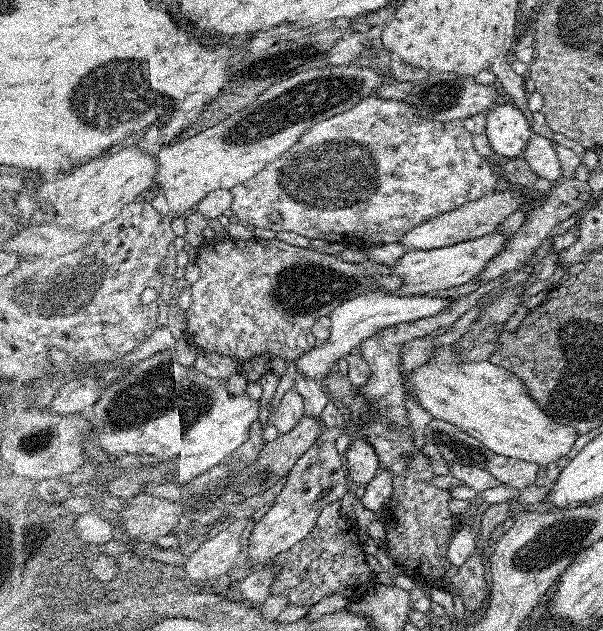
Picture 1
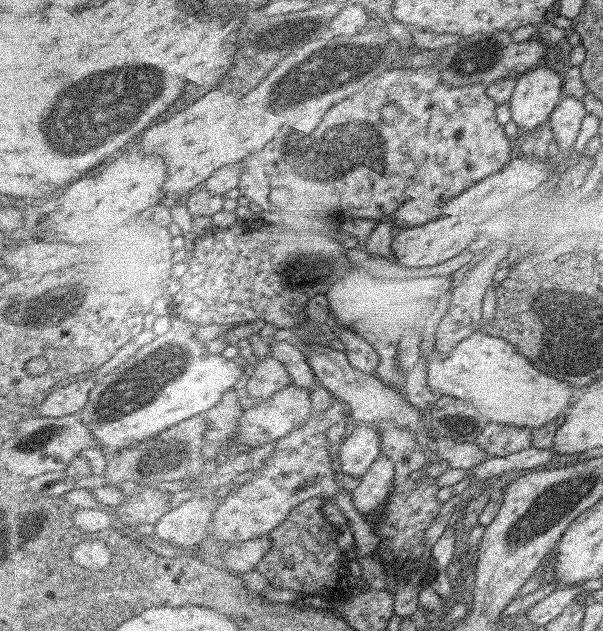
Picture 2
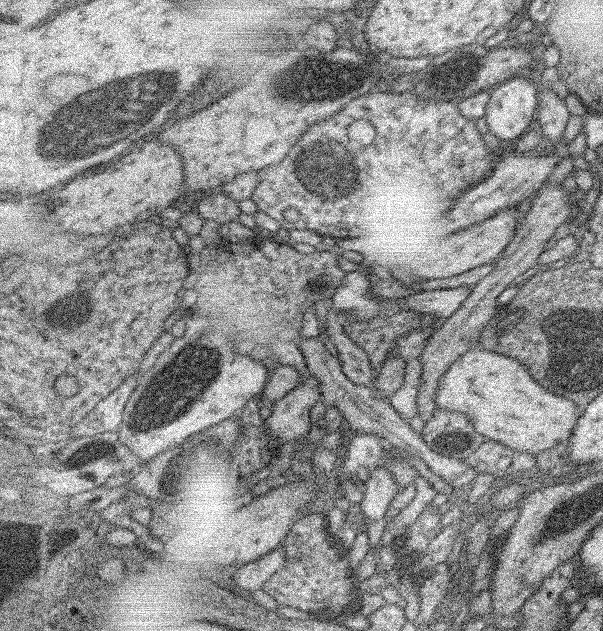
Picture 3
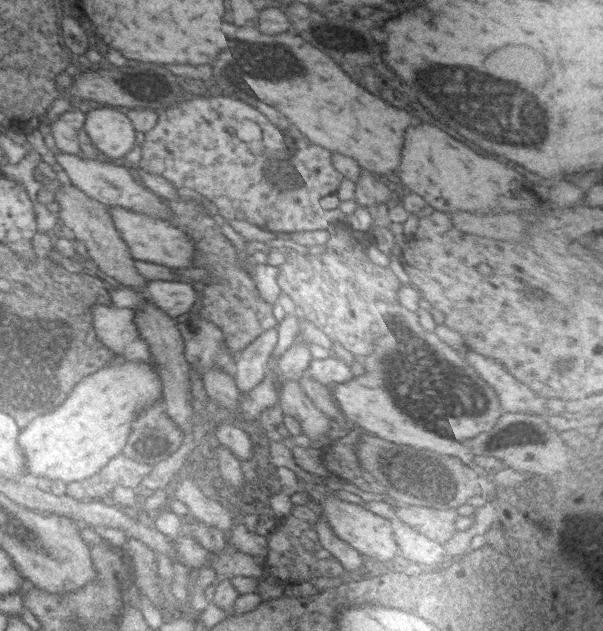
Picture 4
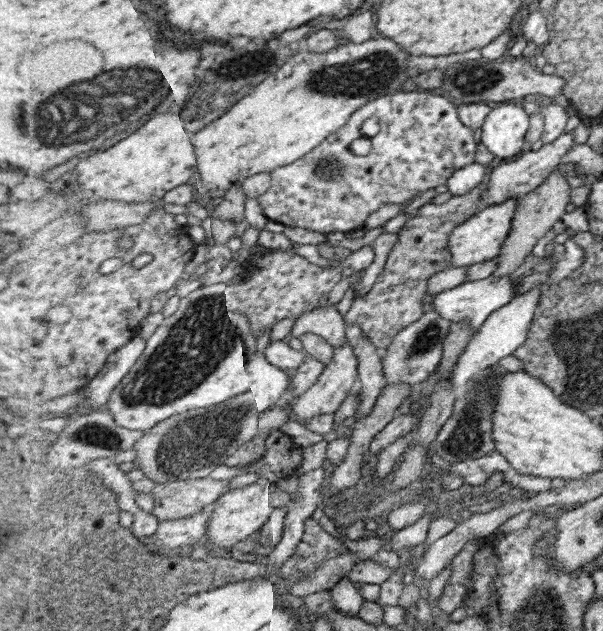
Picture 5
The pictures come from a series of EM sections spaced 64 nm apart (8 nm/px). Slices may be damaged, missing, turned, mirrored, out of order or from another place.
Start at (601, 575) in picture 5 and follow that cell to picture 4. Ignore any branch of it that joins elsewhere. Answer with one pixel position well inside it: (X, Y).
(13, 604)

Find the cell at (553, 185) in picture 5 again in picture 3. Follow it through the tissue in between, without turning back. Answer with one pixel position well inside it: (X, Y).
(455, 338)

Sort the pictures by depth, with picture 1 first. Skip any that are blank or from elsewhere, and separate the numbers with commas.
1, 2, 3, 4, 5

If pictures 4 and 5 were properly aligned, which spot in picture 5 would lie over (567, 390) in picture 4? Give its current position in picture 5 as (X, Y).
(46, 392)

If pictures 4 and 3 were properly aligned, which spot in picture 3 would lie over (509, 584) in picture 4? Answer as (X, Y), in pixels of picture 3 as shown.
(95, 573)

